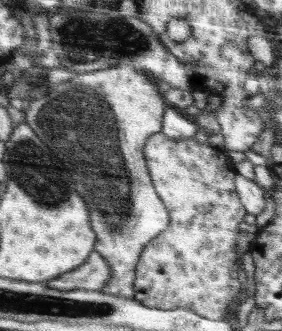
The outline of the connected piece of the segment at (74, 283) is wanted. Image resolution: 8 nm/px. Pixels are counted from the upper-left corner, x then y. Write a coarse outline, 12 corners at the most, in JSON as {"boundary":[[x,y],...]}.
{"boundary":[[93,251],[83,265],[45,284],[62,291],[100,290],[110,281],[106,261]]}

